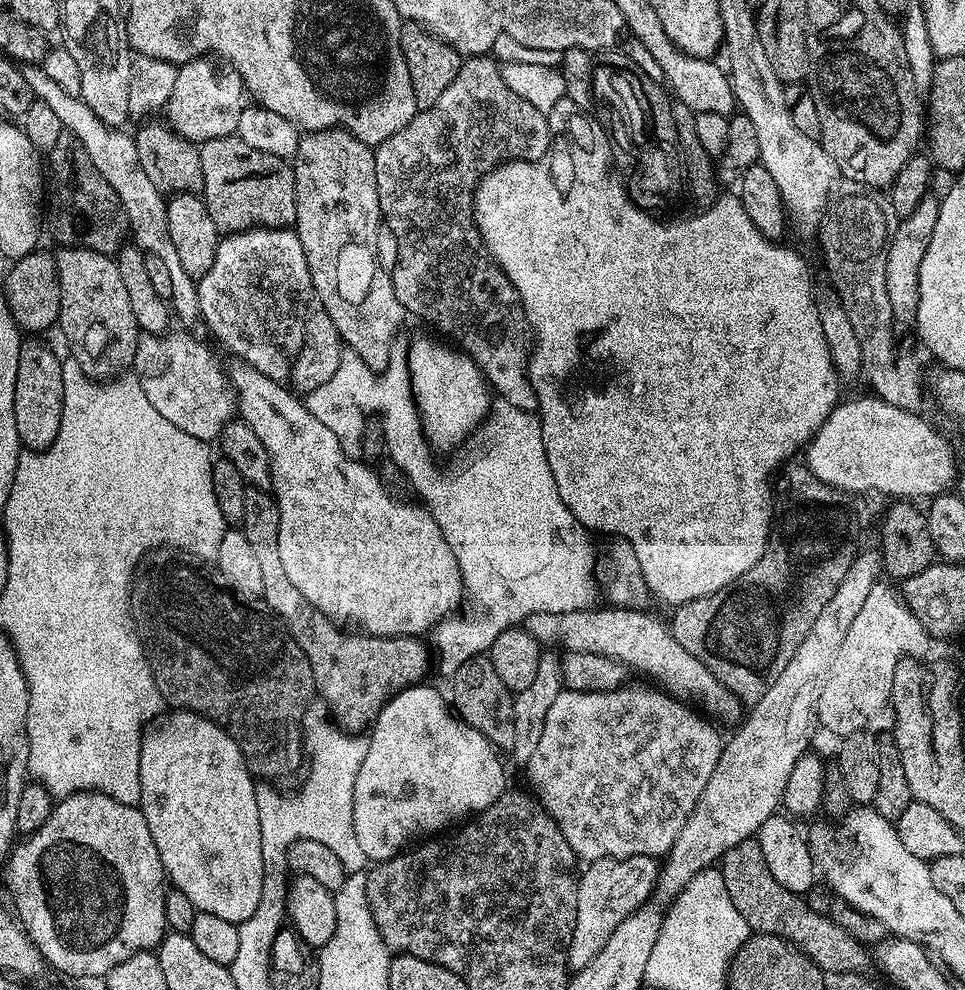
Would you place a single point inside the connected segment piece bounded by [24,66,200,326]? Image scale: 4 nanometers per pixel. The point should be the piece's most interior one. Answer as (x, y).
(144, 207)

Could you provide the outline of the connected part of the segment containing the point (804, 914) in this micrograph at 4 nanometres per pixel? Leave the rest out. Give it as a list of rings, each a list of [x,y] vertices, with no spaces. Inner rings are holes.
[[[755,838],[738,842],[738,846],[731,848],[719,861],[718,867],[726,882],[726,894],[730,894],[730,902],[738,906],[738,914],[746,918],[753,933],[780,936],[788,943],[795,944],[825,973],[864,972],[867,969],[870,956],[864,953],[867,952],[865,945],[827,915],[820,915],[808,908],[803,895],[780,885],[774,874],[770,874],[770,866],[766,866],[766,857],[762,855],[762,846]]]

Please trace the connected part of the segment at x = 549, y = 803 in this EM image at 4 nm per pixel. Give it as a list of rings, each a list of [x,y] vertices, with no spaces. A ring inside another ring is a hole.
[[[625,686],[613,692],[561,690],[558,698],[554,698],[554,703],[550,705],[549,713],[546,714],[546,726],[542,726],[542,739],[534,750],[534,758],[530,758],[526,766],[526,772],[532,779],[533,786],[536,787],[535,795],[538,800],[538,795],[540,795],[539,803],[543,811],[559,824],[560,832],[566,838],[566,842],[576,851],[577,857],[584,862],[601,860],[607,856],[612,857],[613,860],[621,860],[627,856],[667,857],[669,850],[674,846],[674,838],[678,838],[678,830],[686,826],[686,818],[690,818],[698,798],[702,798],[702,790],[706,790],[706,782],[710,782],[710,774],[714,774],[714,766],[718,766],[722,736],[720,740],[719,734],[706,721],[699,720],[694,713],[683,708],[685,707],[683,703],[668,697],[663,691],[660,693],[650,688],[632,687]]]

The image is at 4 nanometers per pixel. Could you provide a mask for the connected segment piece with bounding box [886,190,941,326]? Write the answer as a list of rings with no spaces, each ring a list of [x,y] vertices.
[[[929,190],[924,193],[922,202],[914,210],[914,214],[903,217],[897,223],[896,233],[890,242],[890,250],[886,258],[886,292],[890,294],[890,306],[894,310],[894,318],[897,325],[911,325],[916,318],[916,307],[920,301],[918,294],[918,274],[922,270],[922,258],[926,258],[926,250],[930,246],[930,238],[934,238],[934,222],[938,222],[938,210],[940,209],[941,197],[935,196],[935,191]]]

